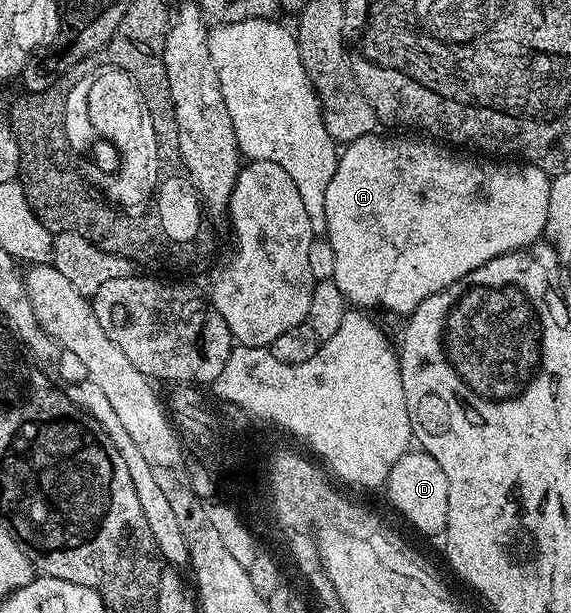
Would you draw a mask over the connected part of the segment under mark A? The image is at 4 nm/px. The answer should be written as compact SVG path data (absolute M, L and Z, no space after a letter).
M380 133L364 135L355 141L344 144L343 150L337 156L335 177L331 177L331 185L327 185L327 229L325 235L331 249L335 249L335 273L332 281L335 285L339 285L343 297L354 308L382 307L383 310L390 311L393 315L408 317L419 304L427 301L427 297L447 289L455 281L467 277L467 273L479 269L479 265L487 265L487 261L505 255L509 251L518 251L520 247L530 247L546 234L547 197L549 196L551 179L543 169L524 161L489 161L493 163L484 163L481 159L472 159L469 156L472 154L458 153L440 142L426 141L421 137L413 138L417 139L396 139L393 135L380 135Z

